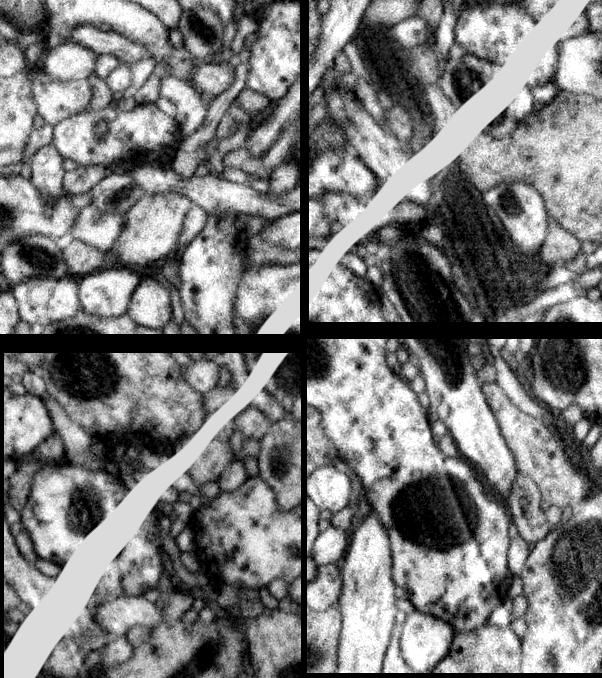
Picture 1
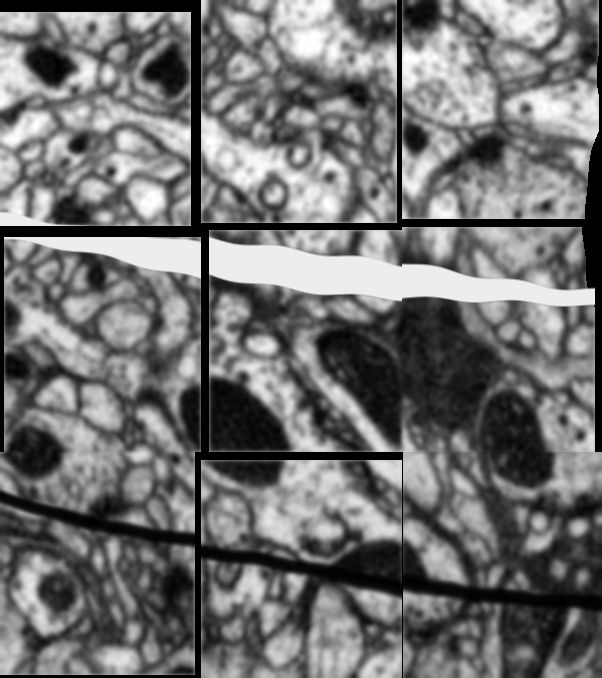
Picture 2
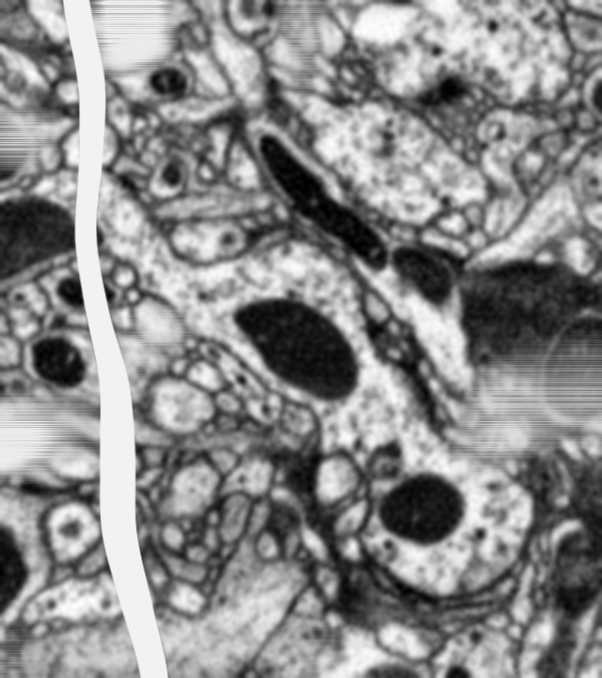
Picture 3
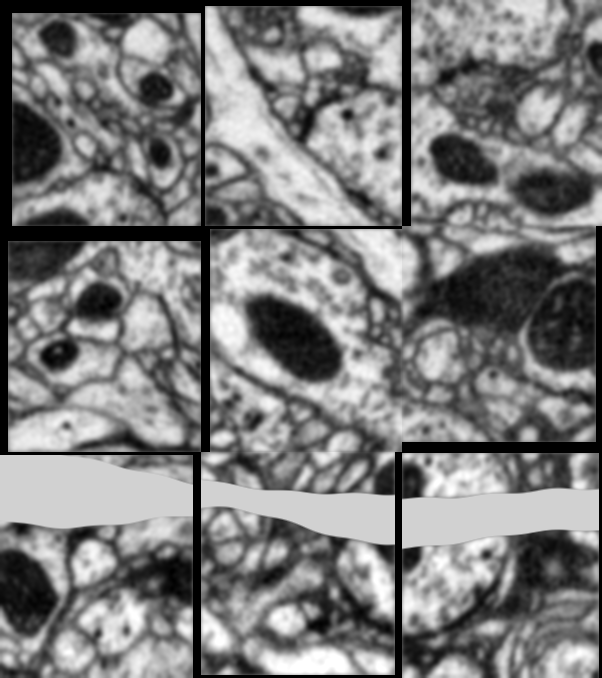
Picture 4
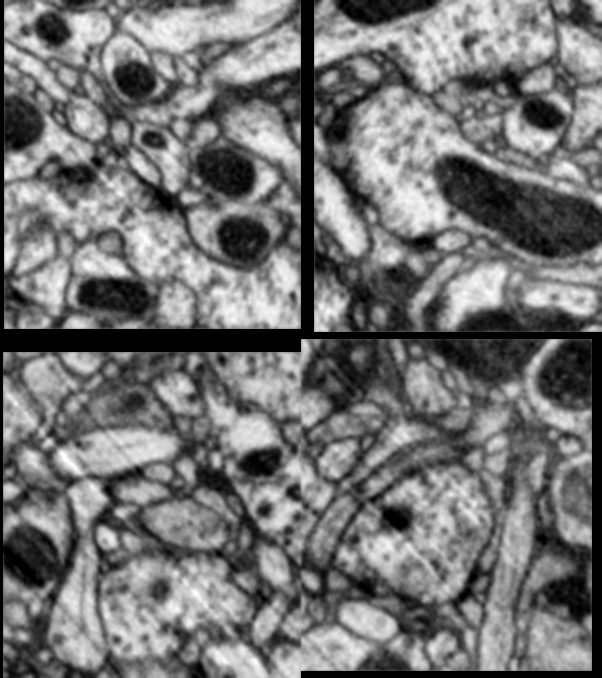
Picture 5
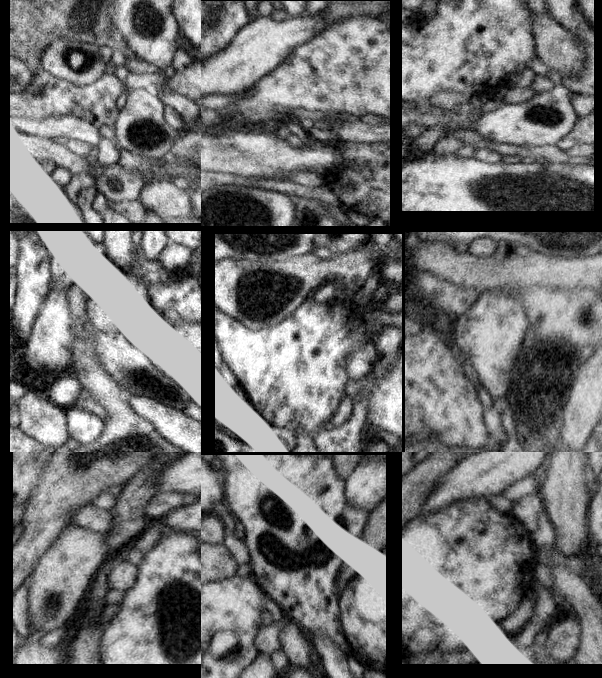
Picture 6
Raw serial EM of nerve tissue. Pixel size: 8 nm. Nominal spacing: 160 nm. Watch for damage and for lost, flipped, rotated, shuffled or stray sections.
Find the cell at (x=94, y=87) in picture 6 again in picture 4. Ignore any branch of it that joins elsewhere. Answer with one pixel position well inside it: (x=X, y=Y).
(x=72, y=44)

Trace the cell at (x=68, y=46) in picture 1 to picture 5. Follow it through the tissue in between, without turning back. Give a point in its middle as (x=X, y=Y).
(x=170, y=30)

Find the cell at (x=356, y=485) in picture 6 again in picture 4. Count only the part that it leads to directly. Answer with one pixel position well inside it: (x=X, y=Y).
(x=341, y=450)

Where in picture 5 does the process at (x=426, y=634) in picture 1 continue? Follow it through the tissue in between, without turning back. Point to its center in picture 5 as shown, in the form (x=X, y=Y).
(x=364, y=619)

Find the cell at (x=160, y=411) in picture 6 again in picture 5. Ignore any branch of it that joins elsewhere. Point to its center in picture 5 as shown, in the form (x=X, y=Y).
(x=180, y=394)

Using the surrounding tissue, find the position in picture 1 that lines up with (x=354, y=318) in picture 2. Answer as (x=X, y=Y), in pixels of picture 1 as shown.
(x=413, y=222)

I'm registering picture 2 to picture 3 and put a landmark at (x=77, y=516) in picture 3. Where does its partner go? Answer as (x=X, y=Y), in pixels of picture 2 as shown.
(x=61, y=580)

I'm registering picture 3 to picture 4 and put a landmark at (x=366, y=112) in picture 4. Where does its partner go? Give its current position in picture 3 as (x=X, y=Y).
(x=372, y=114)

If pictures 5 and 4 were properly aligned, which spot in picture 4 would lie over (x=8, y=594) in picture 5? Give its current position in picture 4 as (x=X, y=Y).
(x=3, y=623)

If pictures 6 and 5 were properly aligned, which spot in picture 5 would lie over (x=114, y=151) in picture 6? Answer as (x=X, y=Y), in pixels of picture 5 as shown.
(x=95, y=86)

